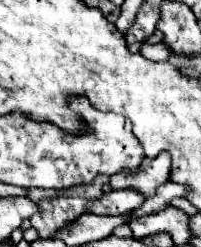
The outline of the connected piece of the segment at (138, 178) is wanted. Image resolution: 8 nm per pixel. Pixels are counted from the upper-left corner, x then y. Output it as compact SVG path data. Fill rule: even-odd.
M162 151L154 159L146 157L146 161L132 177L124 177L124 173L116 173L116 177L110 177L110 187L112 189L134 187L140 189L140 193L144 193L146 197L152 197L152 193L156 193L156 189L170 179L170 171L172 171L170 153Z

